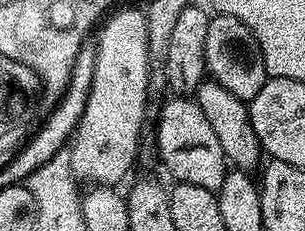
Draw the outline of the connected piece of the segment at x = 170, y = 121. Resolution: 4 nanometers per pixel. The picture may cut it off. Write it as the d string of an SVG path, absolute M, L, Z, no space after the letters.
M174 97L162 107L162 116L158 119L158 155L164 166L170 170L171 180L200 185L200 189L217 192L224 181L228 170L226 154L220 149L220 141L216 141L216 133L212 133L212 125L208 125L208 117L199 109L197 102L190 97Z

